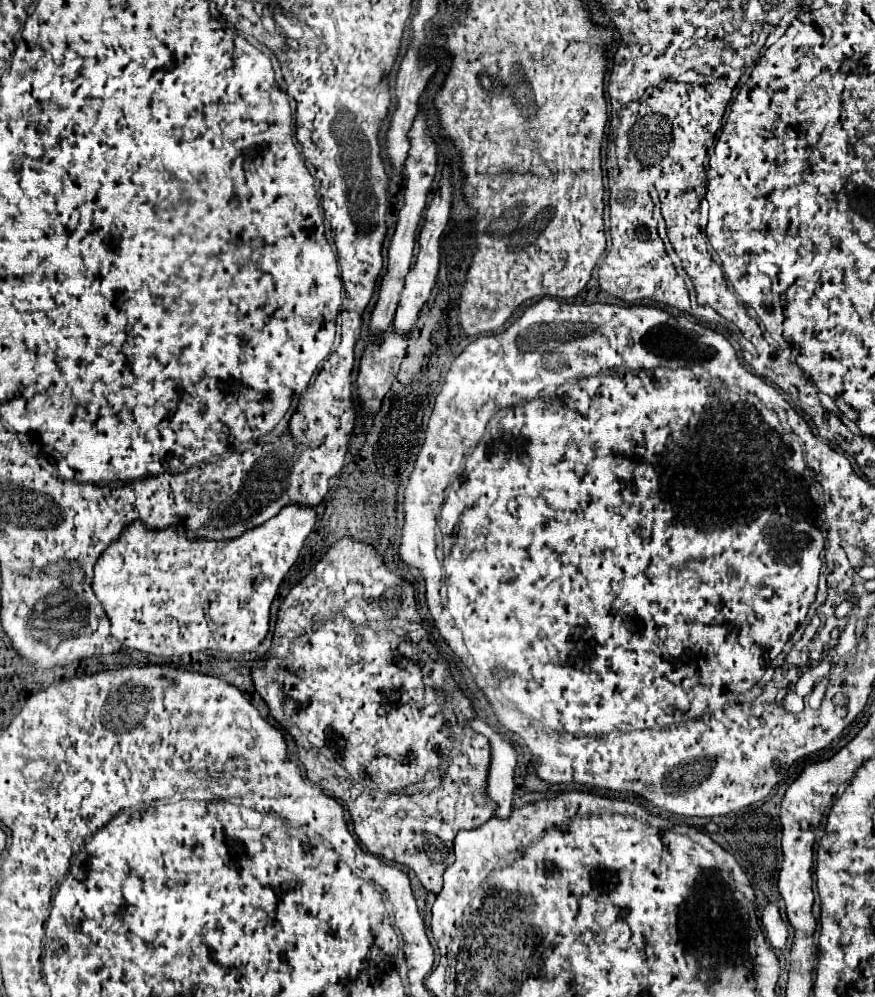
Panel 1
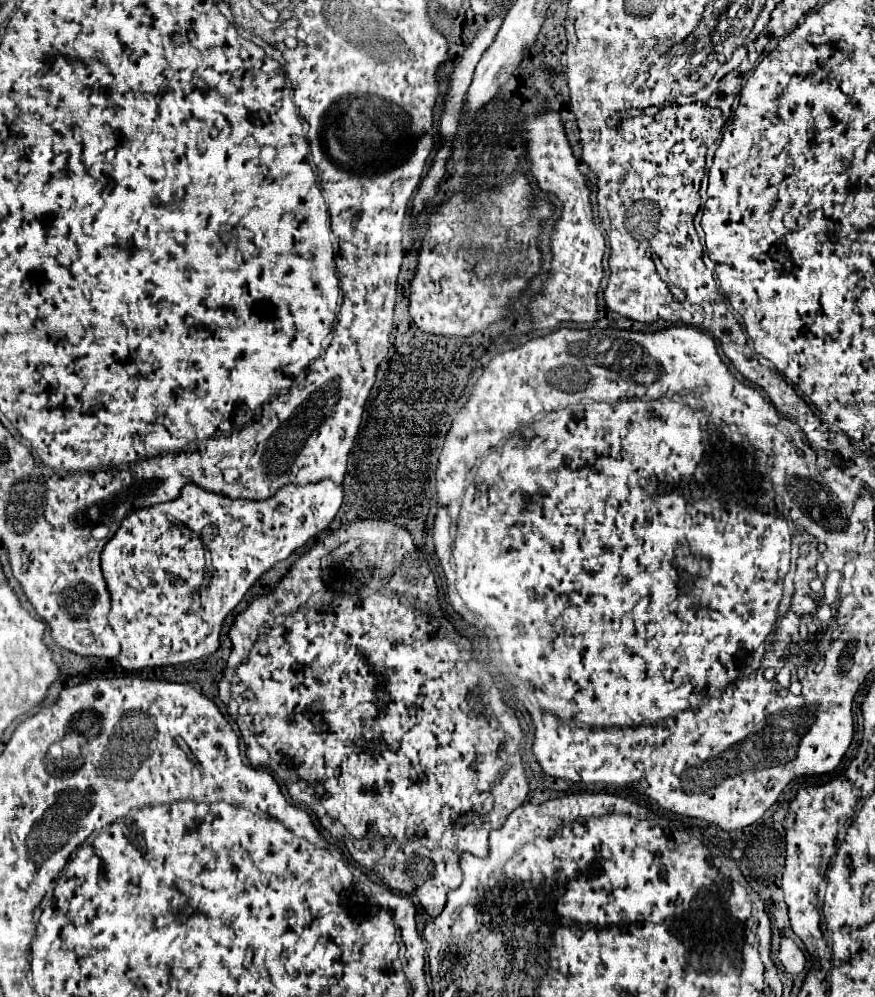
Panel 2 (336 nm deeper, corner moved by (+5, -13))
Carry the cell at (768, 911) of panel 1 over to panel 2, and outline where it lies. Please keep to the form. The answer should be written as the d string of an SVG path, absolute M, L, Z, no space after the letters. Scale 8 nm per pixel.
M781 937L781 941L779 941L777 959L785 967L785 971L791 975L801 973L805 969L805 953L787 937Z

